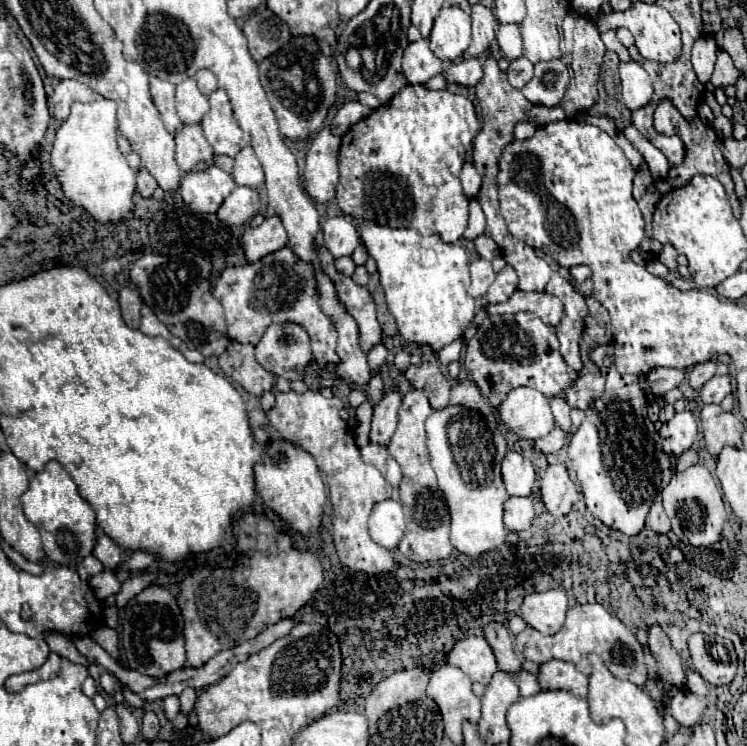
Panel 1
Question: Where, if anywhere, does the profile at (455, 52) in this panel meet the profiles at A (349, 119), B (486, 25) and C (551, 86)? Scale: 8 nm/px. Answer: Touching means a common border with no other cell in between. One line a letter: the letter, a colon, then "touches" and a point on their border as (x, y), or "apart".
A: apart
B: touches (471, 38)
C: apart

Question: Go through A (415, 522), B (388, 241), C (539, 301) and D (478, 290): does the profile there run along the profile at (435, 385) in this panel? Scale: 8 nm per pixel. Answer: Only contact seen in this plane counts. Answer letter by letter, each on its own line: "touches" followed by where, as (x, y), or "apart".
A: touches (425, 394)
B: touches (429, 346)
C: apart
D: apart

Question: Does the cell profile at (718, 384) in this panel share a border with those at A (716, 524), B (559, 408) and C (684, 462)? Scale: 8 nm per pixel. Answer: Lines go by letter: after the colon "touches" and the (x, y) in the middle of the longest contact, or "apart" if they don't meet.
A: apart
B: apart
C: apart

